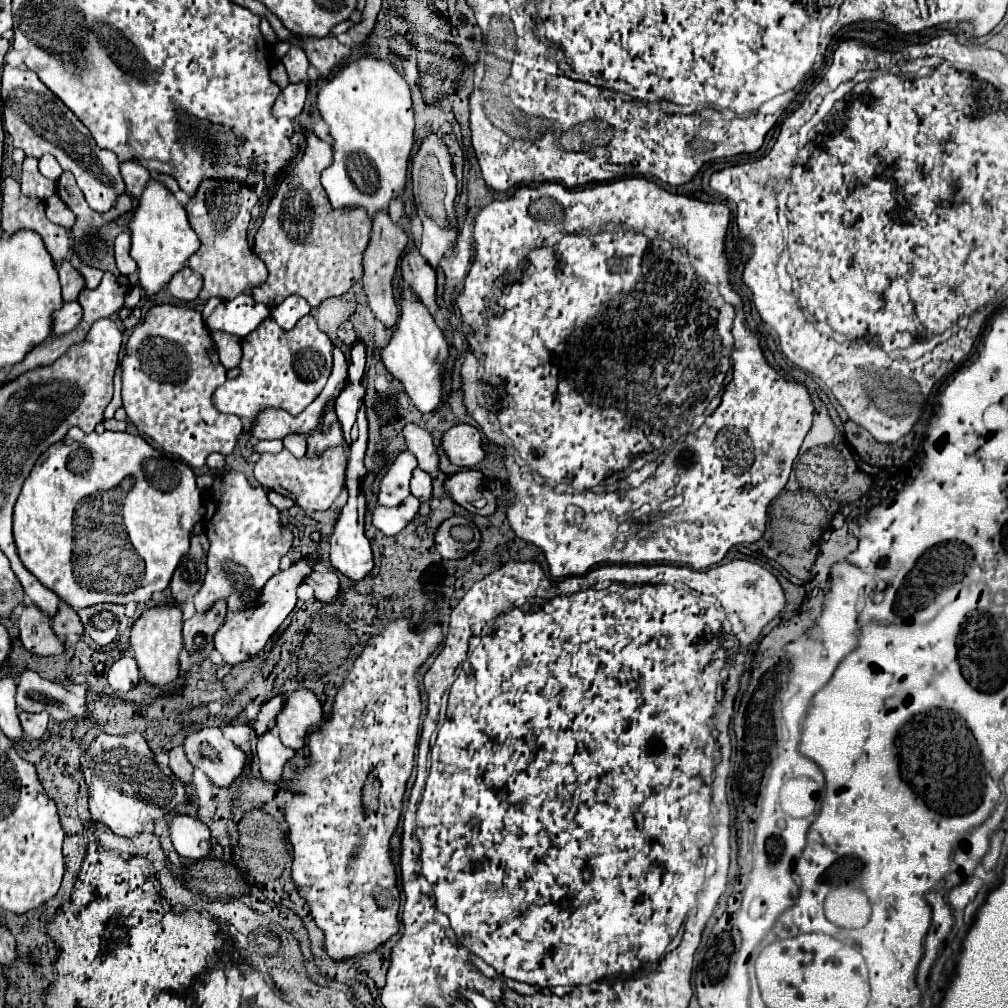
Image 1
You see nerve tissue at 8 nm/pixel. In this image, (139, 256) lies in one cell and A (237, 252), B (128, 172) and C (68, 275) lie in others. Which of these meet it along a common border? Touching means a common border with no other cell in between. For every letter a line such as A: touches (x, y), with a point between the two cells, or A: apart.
A: touches (195, 234)
B: touches (143, 189)
C: apart

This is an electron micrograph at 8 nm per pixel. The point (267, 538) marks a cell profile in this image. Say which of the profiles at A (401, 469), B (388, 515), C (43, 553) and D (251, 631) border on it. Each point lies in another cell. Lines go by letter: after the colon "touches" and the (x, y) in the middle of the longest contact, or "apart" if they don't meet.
A: apart
B: apart
C: touches (203, 505)
D: touches (256, 598)

